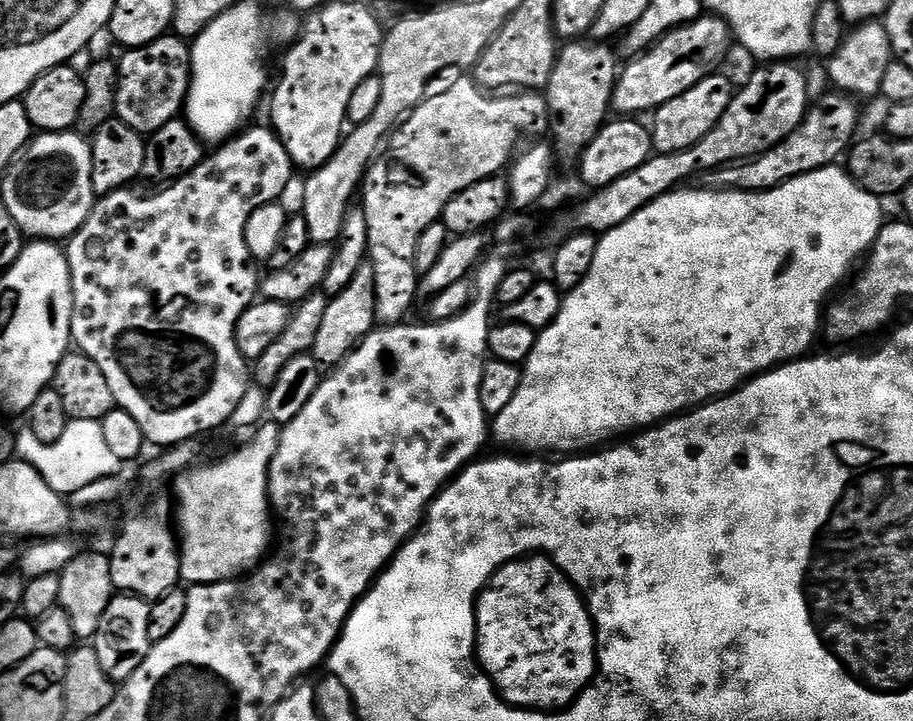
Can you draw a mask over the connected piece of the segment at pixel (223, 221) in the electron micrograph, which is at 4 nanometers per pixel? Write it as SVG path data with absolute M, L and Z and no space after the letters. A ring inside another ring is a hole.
M268 126L252 127L245 127L235 136L223 141L217 147L220 148L217 152L209 151L203 162L194 166L194 170L176 177L153 196L143 196L142 193L135 192L135 187L129 186L99 197L90 210L90 218L86 218L84 225L66 244L68 265L72 271L72 338L75 347L85 352L94 362L98 362L102 374L106 374L106 382L110 382L110 390L117 405L138 418L138 426L142 426L144 439L149 445L175 446L193 441L196 438L194 436L200 436L203 432L212 432L215 428L222 427L248 396L250 364L240 352L238 329L242 314L258 299L262 272L256 269L259 268L257 261L250 254L250 246L246 246L246 222L250 214L258 210L258 206L281 199L280 195L287 190L292 172L294 173L290 154L276 131Z

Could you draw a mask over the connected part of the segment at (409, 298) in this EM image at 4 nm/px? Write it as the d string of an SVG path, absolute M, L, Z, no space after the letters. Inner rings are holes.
M468 78L454 81L445 92L435 92L421 100L408 113L398 130L391 133L386 144L389 152L384 150L377 155L362 185L362 210L366 214L368 231L368 260L374 270L376 318L384 326L401 323L407 317L404 315L418 301L421 273L414 266L414 250L418 250L418 238L422 238L422 230L443 217L446 202L450 202L454 194L482 178L501 175L514 159L520 132L528 132L531 128L536 132L543 128L545 131L550 124L547 95L536 90L493 94L481 88L475 79Z

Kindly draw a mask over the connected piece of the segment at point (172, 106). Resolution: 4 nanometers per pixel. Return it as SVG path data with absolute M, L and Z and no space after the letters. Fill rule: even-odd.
M165 34L141 48L130 48L118 60L119 76L117 78L115 115L126 126L134 126L142 134L157 132L166 122L181 115L188 98L188 88L192 85L192 49L187 39L175 34Z

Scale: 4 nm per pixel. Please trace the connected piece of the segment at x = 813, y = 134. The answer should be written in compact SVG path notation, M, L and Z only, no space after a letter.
M828 90L819 97L820 100L809 107L804 121L794 129L782 142L770 150L761 152L755 158L726 164L723 168L714 168L703 173L707 187L712 190L735 190L737 192L764 192L767 188L777 188L796 176L826 168L837 163L836 160L851 149L857 139L856 127L860 124L860 108L855 99L847 92Z

